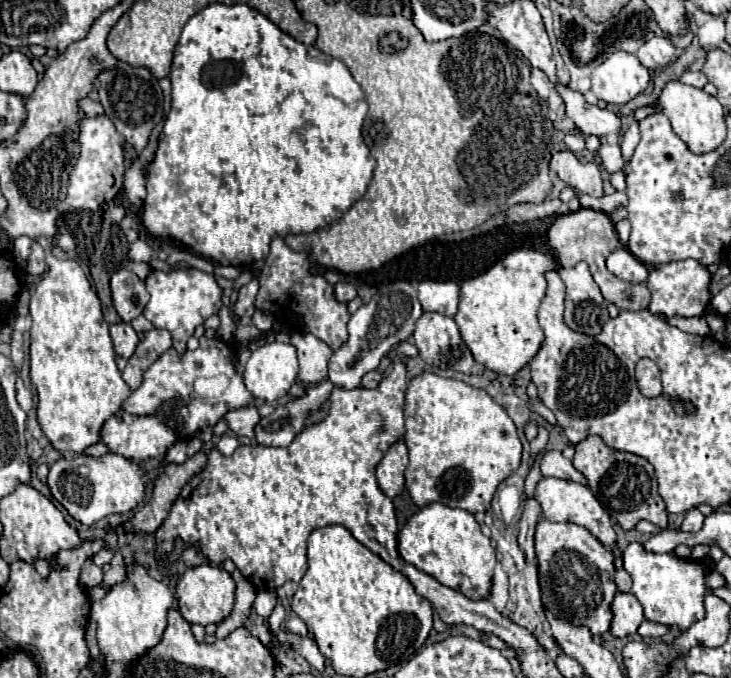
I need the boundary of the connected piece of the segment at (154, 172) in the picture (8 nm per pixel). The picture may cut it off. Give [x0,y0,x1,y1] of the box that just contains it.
[142,4,376,266]

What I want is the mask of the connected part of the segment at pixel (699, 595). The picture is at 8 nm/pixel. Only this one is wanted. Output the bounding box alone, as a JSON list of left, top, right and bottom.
[624,542,706,630]

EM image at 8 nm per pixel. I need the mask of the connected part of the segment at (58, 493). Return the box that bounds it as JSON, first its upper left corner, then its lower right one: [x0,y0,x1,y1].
[48,452,146,526]

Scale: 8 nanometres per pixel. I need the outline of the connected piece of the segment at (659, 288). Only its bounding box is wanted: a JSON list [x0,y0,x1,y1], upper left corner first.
[646,260,710,318]

